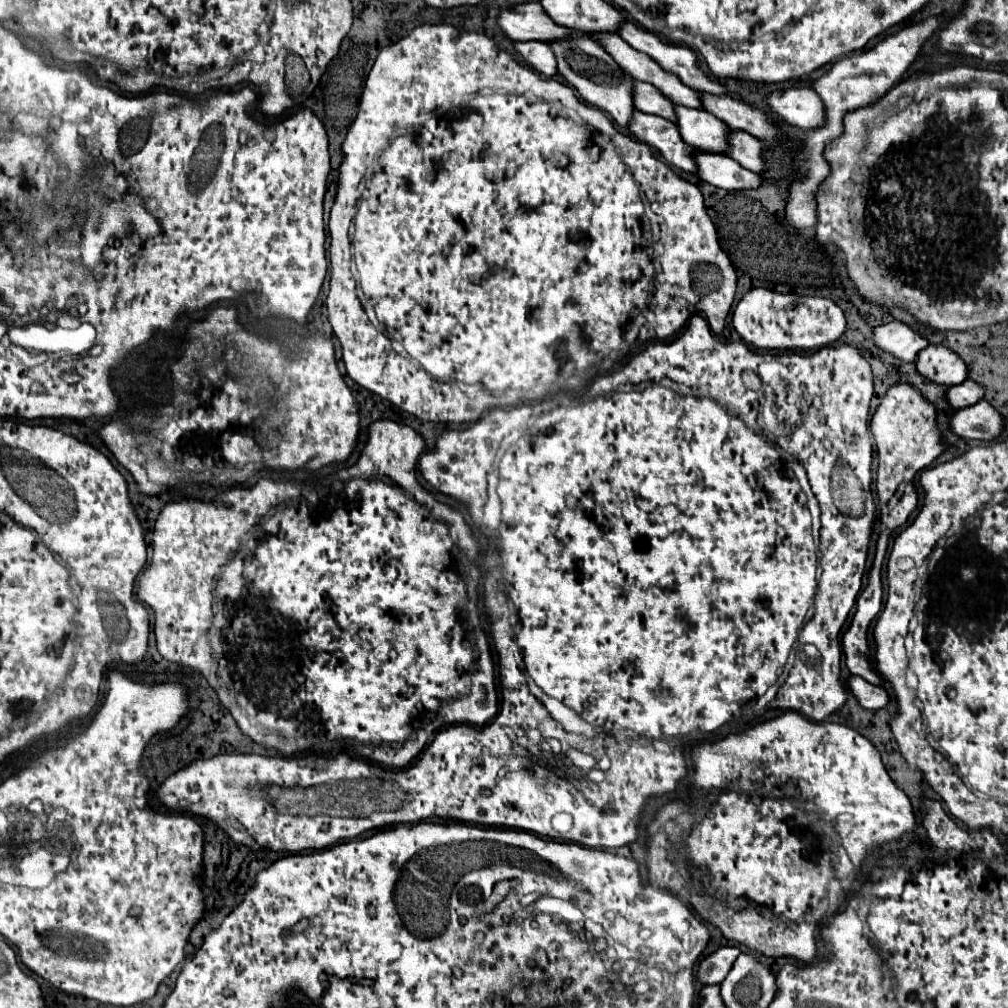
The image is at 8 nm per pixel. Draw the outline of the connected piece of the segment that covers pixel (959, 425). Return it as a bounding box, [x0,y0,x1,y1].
[951,399,1003,441]

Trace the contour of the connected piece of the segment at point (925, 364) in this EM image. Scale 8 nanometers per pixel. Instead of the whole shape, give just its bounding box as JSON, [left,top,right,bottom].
[917,345,967,385]

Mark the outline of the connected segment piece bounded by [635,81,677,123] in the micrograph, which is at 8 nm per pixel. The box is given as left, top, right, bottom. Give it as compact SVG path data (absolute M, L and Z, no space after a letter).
M643 81L635 83L635 107L643 113L659 115L659 117L669 119L671 123L677 123L673 103L667 97L663 97L663 93L649 83L643 83Z

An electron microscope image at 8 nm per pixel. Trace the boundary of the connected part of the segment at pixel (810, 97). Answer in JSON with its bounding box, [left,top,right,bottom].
[767,87,823,131]

